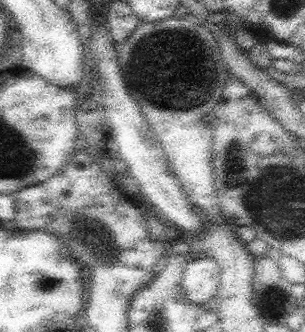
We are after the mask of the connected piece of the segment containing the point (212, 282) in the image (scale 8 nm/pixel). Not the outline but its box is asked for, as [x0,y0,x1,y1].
[181,254,221,305]

